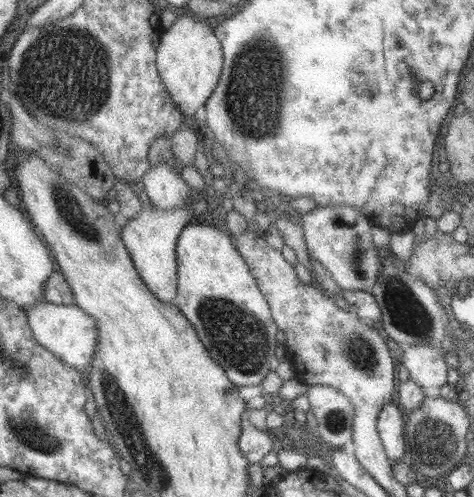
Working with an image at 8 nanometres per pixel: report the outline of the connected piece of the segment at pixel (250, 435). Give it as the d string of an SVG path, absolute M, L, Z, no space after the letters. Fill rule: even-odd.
M243 422L243 434L239 440L241 451L247 455L249 464L261 463L262 460L273 450L275 446L275 437L273 433L269 433L268 428L259 430L257 426L253 426L250 422Z

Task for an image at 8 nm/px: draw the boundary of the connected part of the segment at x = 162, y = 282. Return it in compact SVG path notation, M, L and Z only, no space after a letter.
M200 196L190 198L190 202L171 211L157 209L151 204L151 209L144 209L137 217L129 220L123 227L123 240L130 249L135 267L149 289L166 304L175 304L178 296L178 244L183 230L194 217L192 205Z

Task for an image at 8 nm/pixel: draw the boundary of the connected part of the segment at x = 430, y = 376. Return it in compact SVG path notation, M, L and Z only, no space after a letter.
M410 346L404 348L403 365L408 369L410 378L426 388L440 389L447 384L447 362L442 350L431 346Z

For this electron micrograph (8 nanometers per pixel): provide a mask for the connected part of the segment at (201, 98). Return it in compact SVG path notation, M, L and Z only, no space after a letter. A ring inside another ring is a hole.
M183 15L163 32L158 46L158 69L165 87L171 93L173 103L193 126L195 113L205 108L223 74L223 43L214 29L215 25L210 20Z

